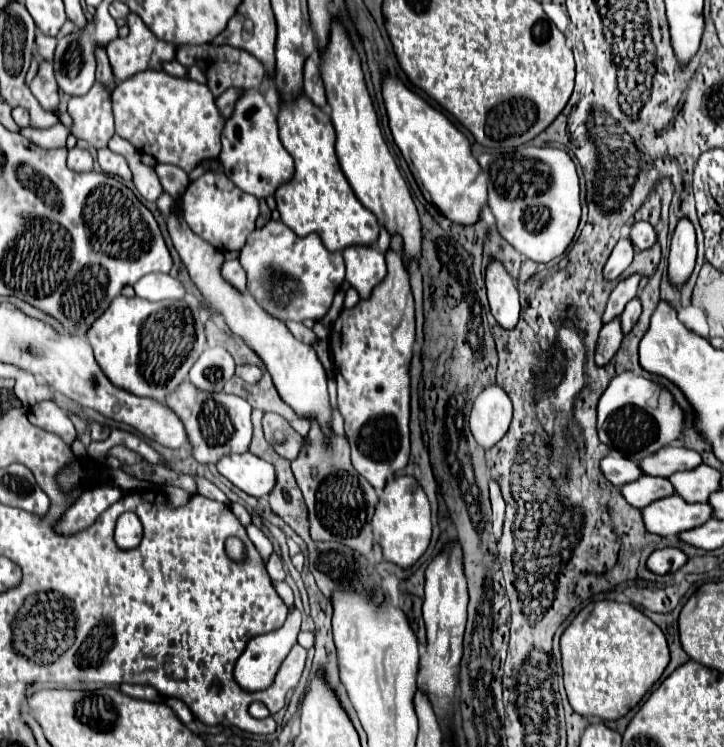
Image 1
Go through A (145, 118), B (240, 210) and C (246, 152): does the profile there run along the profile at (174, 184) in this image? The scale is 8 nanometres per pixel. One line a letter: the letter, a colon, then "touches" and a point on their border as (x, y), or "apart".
A: touches (173, 165)
B: touches (183, 191)
C: apart

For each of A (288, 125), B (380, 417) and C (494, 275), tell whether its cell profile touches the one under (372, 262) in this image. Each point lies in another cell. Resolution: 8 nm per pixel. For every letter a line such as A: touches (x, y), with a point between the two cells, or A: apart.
A: touches (357, 244)
B: touches (381, 279)
C: apart

